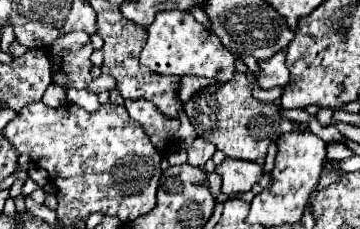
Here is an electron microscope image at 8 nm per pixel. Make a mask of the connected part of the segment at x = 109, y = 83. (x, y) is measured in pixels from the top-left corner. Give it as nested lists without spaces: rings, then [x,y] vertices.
[[[100,75],[98,79],[90,81],[86,89],[88,89],[90,93],[102,93],[102,91],[112,91],[114,85],[116,85],[116,81],[114,81],[112,77],[104,77],[104,75]]]

